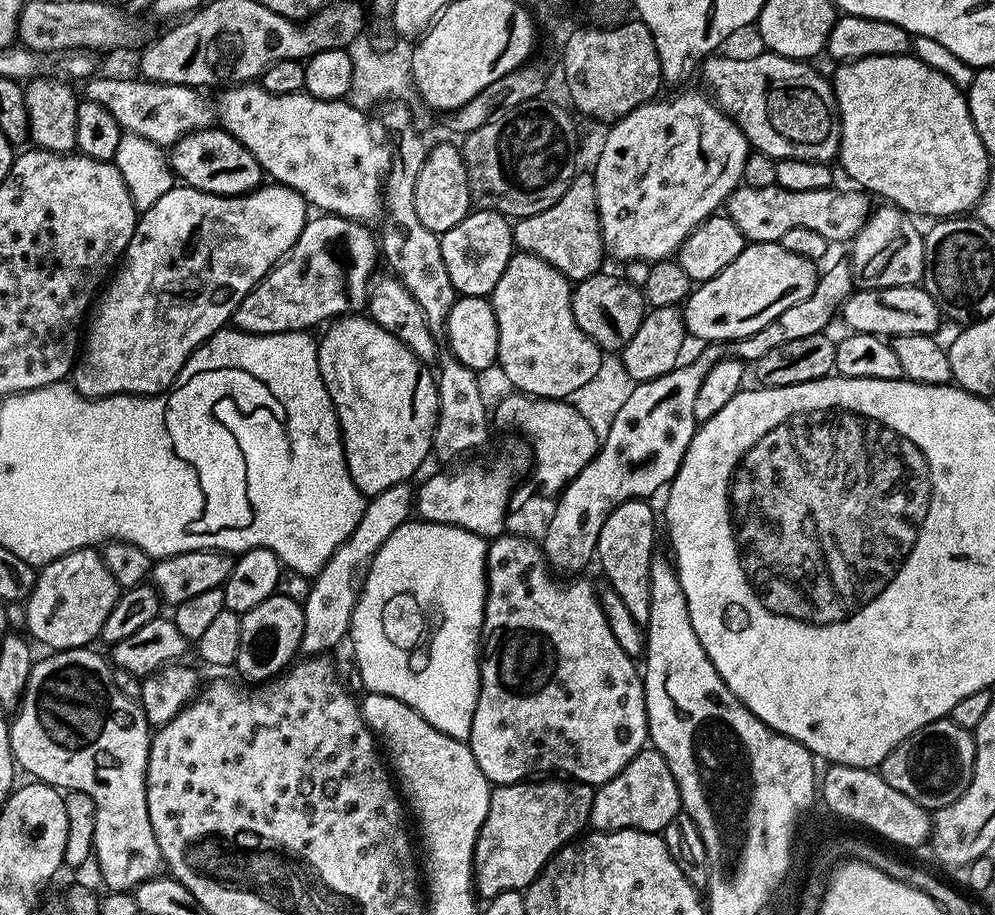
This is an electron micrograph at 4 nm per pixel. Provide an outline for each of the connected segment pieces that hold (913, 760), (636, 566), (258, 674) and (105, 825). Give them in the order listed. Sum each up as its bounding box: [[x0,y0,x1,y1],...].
[[879,718,976,810],[596,500,657,625],[234,594,304,681],[10,646,162,892]]

